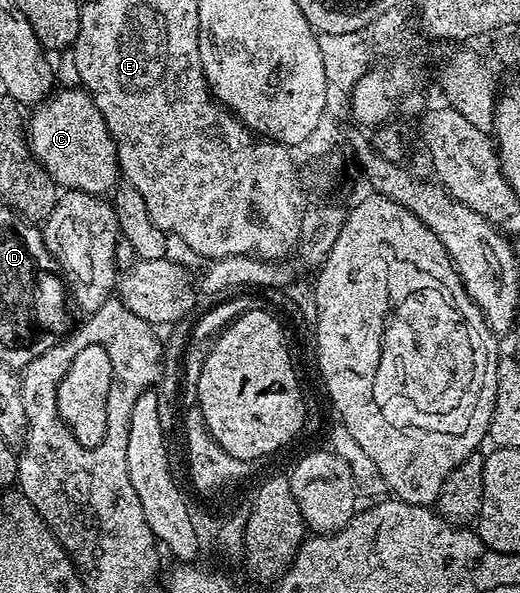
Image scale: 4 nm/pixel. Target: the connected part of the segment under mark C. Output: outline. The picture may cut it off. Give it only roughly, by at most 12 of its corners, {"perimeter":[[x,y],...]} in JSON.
{"perimeter":[[83,87],[26,120],[33,156],[61,189],[103,197],[116,143]]}

